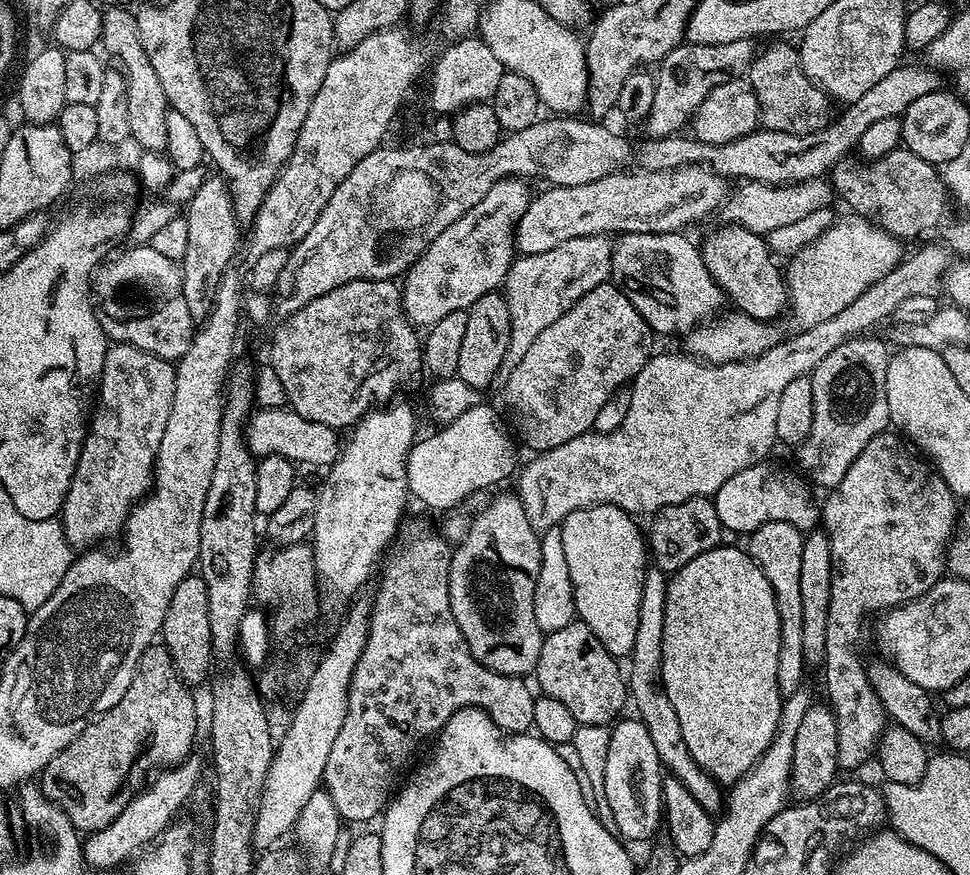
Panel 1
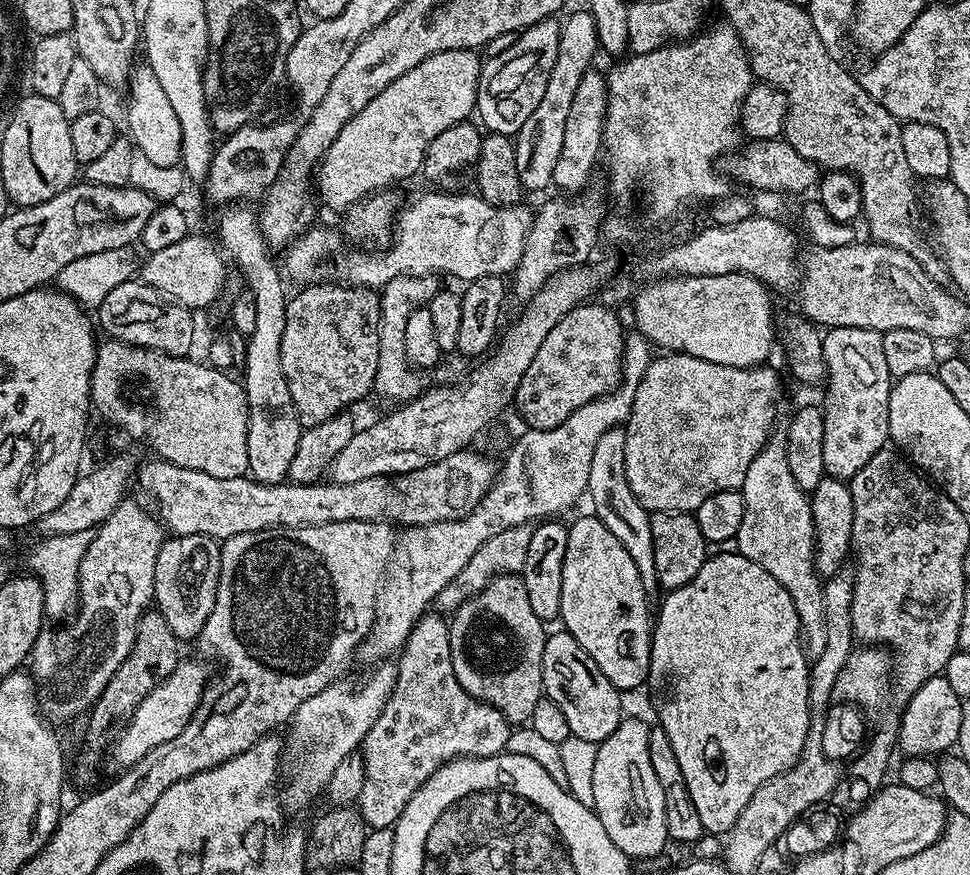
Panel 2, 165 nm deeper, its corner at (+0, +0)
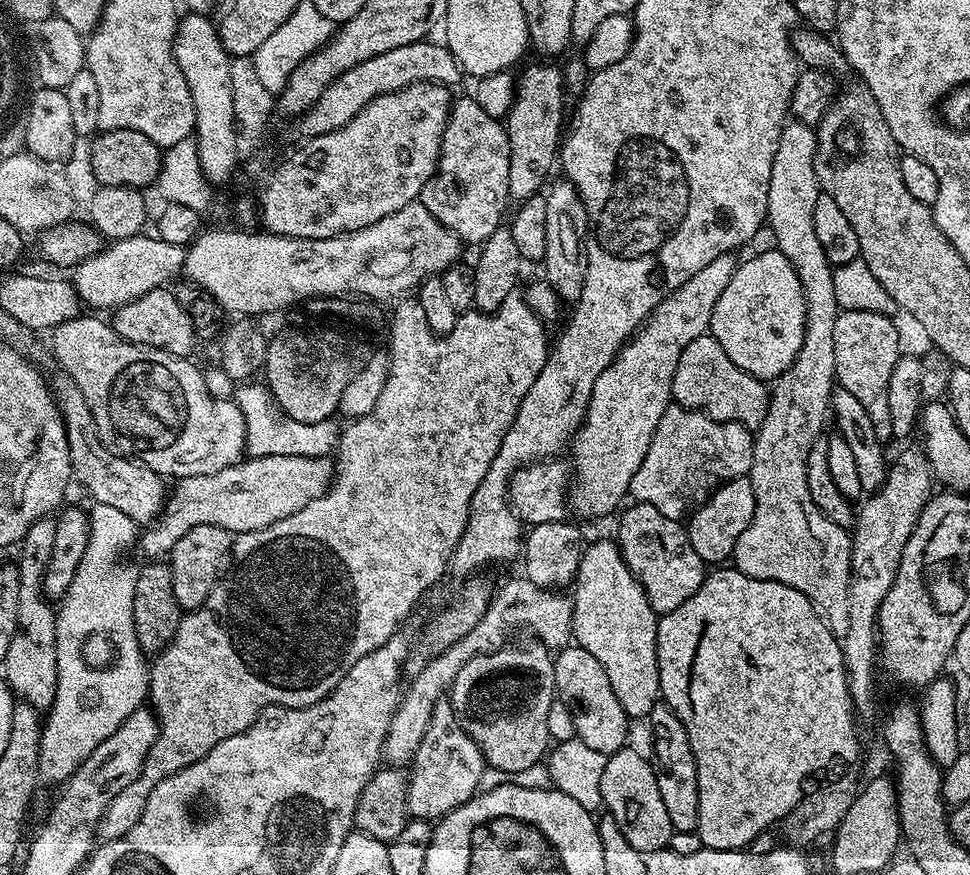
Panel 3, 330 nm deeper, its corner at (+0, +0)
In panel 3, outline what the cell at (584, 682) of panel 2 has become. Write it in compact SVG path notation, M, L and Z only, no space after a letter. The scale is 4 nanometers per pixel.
M579 646L561 648L555 656L556 661L550 664L550 679L555 695L572 711L576 739L586 742L590 750L598 750L606 758L624 748L629 743L630 717L622 710L618 698L614 698L610 678L606 678L606 670L602 670L598 658Z

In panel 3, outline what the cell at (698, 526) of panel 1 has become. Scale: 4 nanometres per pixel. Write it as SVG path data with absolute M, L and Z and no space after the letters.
M681 521L668 524L619 524L615 525L615 539L624 556L628 569L636 575L650 606L657 614L678 610L702 586L706 565L698 558L698 550L690 546L688 529Z

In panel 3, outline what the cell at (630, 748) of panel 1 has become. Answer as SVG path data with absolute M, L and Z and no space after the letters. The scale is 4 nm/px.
M624 747L612 753L604 763L600 796L607 813L618 822L630 846L645 854L667 847L673 839L672 823L658 791L656 772L649 759Z

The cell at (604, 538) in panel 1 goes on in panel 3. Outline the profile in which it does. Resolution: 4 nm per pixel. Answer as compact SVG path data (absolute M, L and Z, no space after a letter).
M611 539L609 540L596 540L580 553L574 587L570 592L572 635L579 647L585 648L590 654L594 654L594 658L598 658L602 670L606 670L606 678L610 678L610 690L614 690L614 698L618 698L626 715L630 718L647 717L661 699L656 661L658 614L650 606L642 586L636 580L636 575L628 569L628 564L625 563L619 547Z

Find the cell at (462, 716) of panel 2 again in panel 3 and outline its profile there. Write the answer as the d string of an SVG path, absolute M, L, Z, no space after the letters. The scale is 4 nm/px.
M441 698L432 707L424 737L414 747L412 772L407 773L407 811L417 820L435 821L471 800L481 787L480 779L486 773L486 761L480 748L468 736L467 730L456 719L456 711L447 699Z

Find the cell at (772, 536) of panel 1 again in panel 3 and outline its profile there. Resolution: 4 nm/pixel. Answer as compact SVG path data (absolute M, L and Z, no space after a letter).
M788 122L785 123L783 130L780 132L778 138L778 150L774 154L774 166L770 170L770 190L768 191L768 219L766 221L767 227L773 232L776 239L775 247L782 255L790 262L790 266L794 268L794 274L798 276L798 282L804 291L804 305L806 306L806 326L804 327L804 341L802 342L802 350L798 350L798 354L794 358L794 362L788 367L781 376L777 376L770 388L770 395L768 398L768 413L764 415L764 420L758 426L758 431L754 436L754 443L752 445L752 471L750 479L754 486L754 518L750 522L750 526L746 526L746 530L742 530L742 538L738 538L738 542L734 546L731 554L731 559L734 561L734 566L740 572L745 572L748 576L754 578L762 578L763 580L773 580L774 582L782 582L786 586L790 586L794 590L798 590L802 594L806 594L806 598L814 606L814 610L824 619L825 624L828 625L829 630L838 638L843 638L846 634L846 626L850 622L850 598L848 597L848 583L852 580L852 538L849 529L838 526L834 521L827 516L818 506L814 506L814 498L810 498L810 486L806 486L806 461L810 450L814 446L816 440L821 439L824 428L824 419L827 421L830 416L830 405L832 403L832 389L837 383L836 378L836 363L834 362L834 322L838 315L836 306L836 299L834 298L834 278L832 273L834 266L826 258L826 254L822 250L822 242L818 242L818 234L814 230L814 206L818 202L818 198L822 195L820 186L820 179L816 176L816 162L818 159L818 136L815 131L812 132L807 128L809 125L804 122Z

